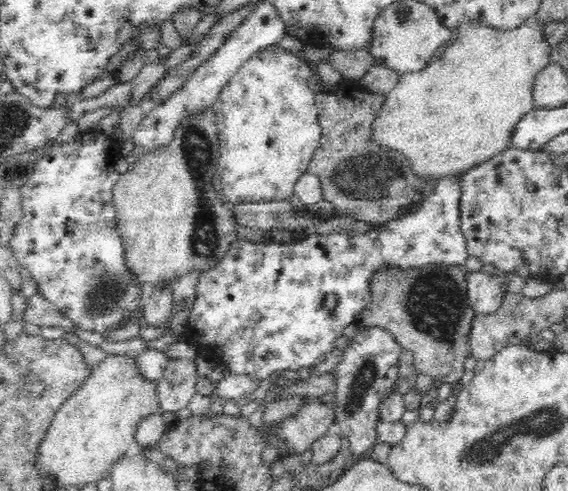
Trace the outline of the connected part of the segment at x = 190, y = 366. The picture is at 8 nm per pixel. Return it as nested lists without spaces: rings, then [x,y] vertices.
[[[180,358],[171,359],[164,369],[164,374],[158,380],[157,392],[159,395],[159,408],[161,412],[178,412],[182,408],[187,408],[191,399],[197,394],[195,390],[198,382],[196,374],[196,364],[194,360]]]

